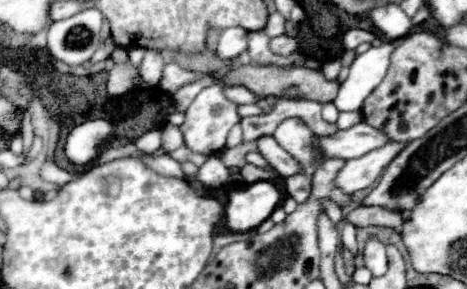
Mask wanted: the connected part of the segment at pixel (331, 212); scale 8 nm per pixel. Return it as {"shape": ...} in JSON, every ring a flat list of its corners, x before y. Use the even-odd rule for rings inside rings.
{"shape":[[324,200,323,206,330,221,332,221,334,225,338,225,338,221,342,219,342,210,334,202,329,200]]}

